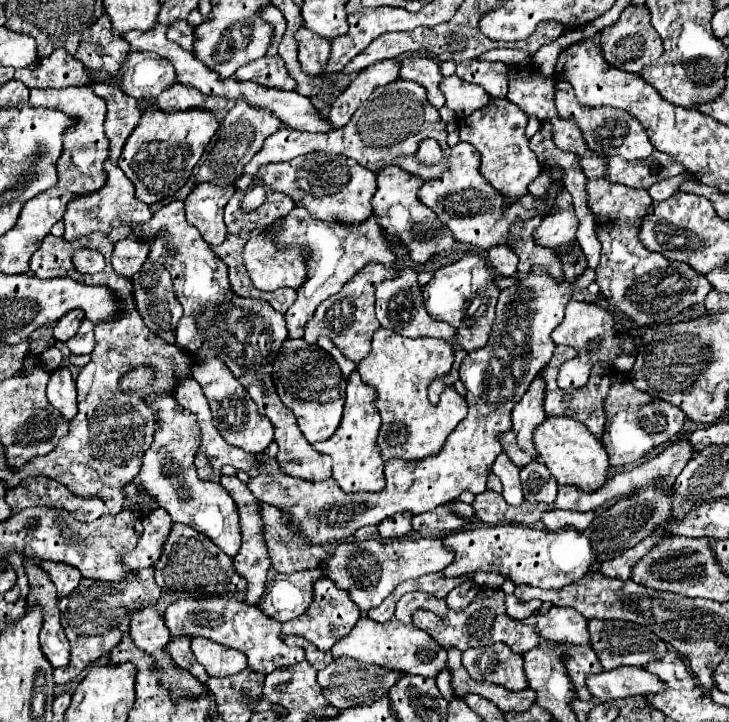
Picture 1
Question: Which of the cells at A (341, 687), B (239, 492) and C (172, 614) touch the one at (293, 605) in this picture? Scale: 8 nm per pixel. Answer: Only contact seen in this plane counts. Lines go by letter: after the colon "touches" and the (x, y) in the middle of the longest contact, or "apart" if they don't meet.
A: apart
B: touches (262, 594)
C: touches (267, 615)

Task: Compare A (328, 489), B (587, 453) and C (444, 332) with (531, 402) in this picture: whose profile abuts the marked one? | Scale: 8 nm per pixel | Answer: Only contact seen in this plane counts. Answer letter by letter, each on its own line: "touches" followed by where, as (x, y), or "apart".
A: touches (521, 399)
B: touches (533, 433)
C: apart

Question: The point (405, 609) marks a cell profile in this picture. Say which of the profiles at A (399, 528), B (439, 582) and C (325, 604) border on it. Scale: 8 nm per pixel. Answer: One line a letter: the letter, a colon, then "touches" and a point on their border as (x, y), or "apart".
A: apart
B: touches (430, 593)
C: apart

